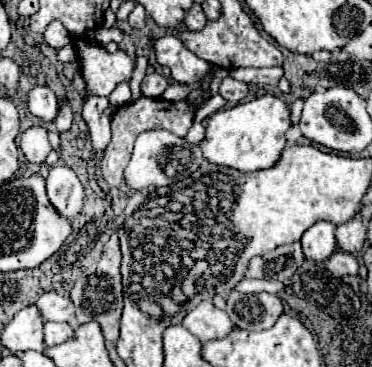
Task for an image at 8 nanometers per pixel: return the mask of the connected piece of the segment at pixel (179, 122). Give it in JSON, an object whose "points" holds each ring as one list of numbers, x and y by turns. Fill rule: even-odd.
{"points":[[192,91,184,101,176,101,176,103,168,103,164,99,152,99,152,97,140,97,136,103,126,103,122,105,114,117,112,117,112,141,110,145,106,147,106,153,102,157,102,161,98,163,100,167,100,173,104,177,104,181,110,185,110,187,120,187,122,185,122,175,124,175,124,167,128,165,130,161,130,155,132,155,132,145,134,145,134,139,144,133,144,131,150,131,150,129,166,129,178,137,184,137,192,125,192,119,194,119,194,111,198,109,196,105,192,105,190,101,200,97,202,91]]}

